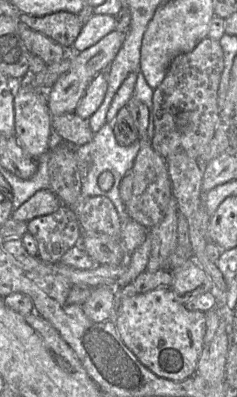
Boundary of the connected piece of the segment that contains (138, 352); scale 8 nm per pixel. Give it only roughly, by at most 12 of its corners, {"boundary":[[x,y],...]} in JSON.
{"boundary":[[170,287],[122,299],[124,344],[159,377],[196,372],[205,313]]}

